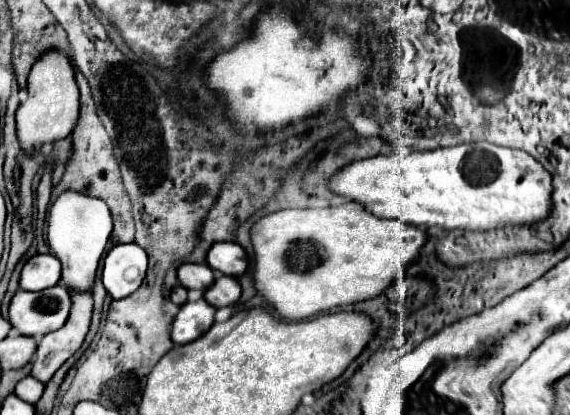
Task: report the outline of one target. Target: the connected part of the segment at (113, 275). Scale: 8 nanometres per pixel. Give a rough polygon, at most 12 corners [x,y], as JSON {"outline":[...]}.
{"outline":[[116,245],[102,283],[112,299],[132,295],[146,277],[146,251]]}

